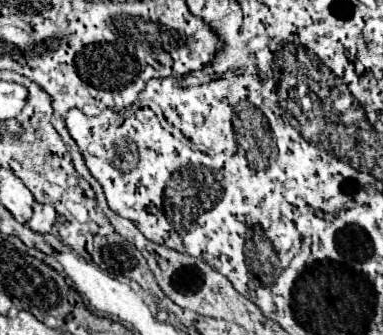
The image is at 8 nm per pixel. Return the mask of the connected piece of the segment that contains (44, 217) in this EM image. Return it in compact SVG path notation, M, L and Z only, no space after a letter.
M35 203L33 205L33 217L27 221L27 225L35 233L49 233L53 229L55 221L57 221L57 211L51 205Z

